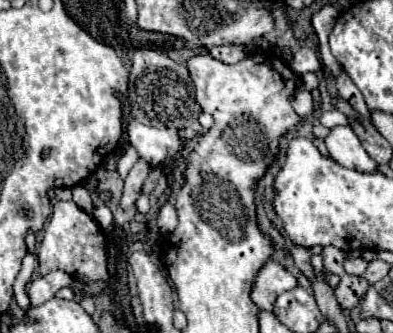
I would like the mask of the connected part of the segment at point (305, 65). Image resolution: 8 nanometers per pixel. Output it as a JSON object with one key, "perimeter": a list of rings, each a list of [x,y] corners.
{"perimeter":[[[304,46],[294,54],[294,58],[290,62],[290,68],[294,70],[294,74],[302,76],[306,72],[318,72],[322,68],[322,64],[320,64],[320,58],[318,58],[316,50]]]}

